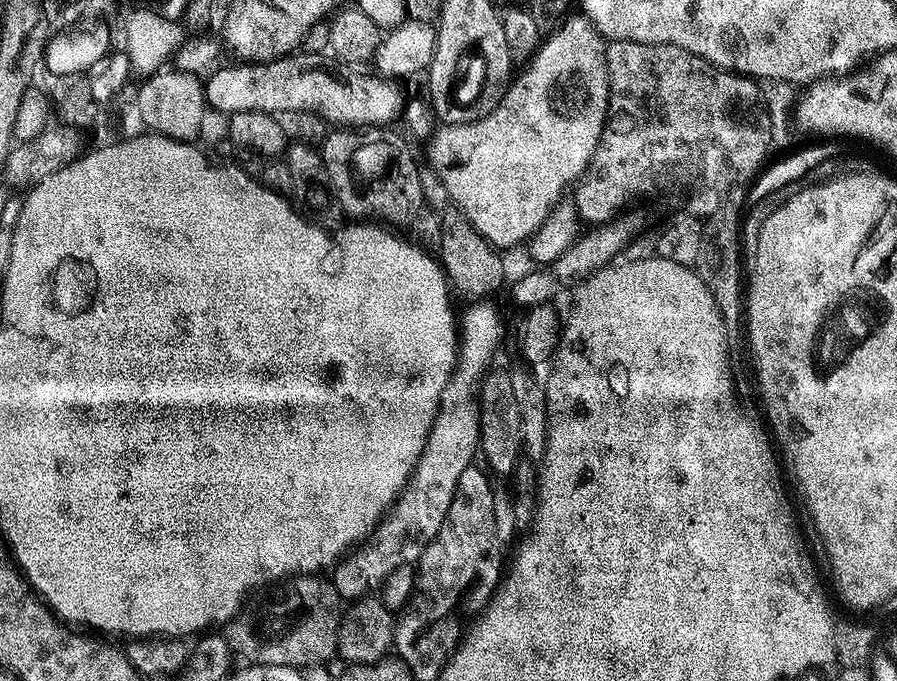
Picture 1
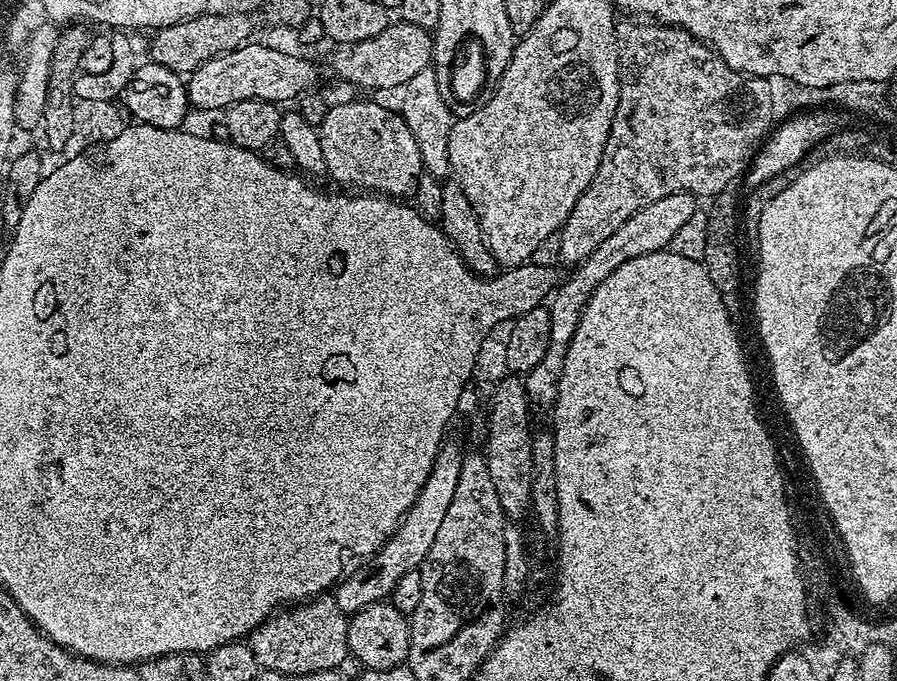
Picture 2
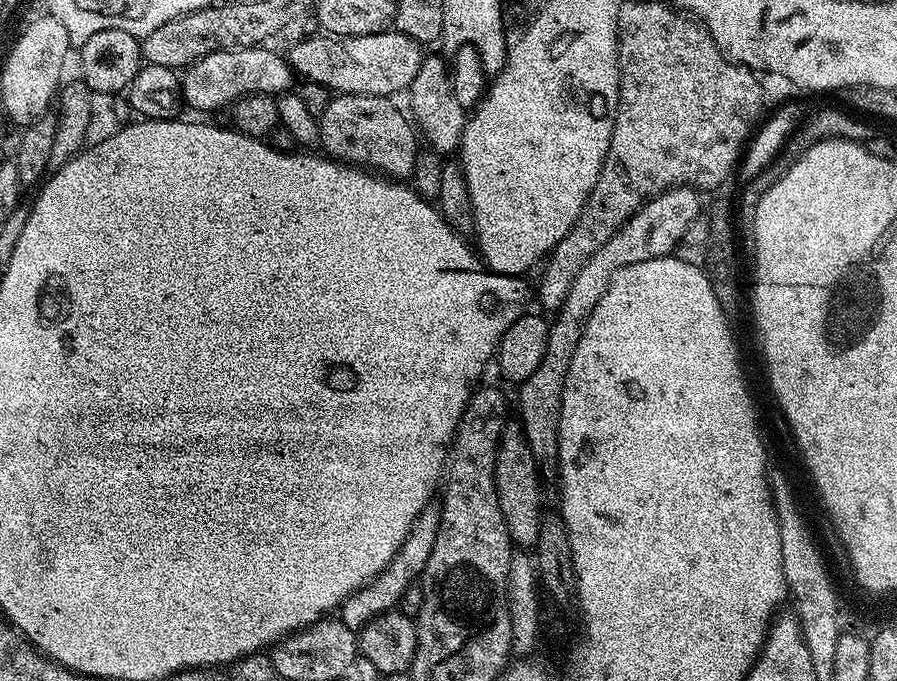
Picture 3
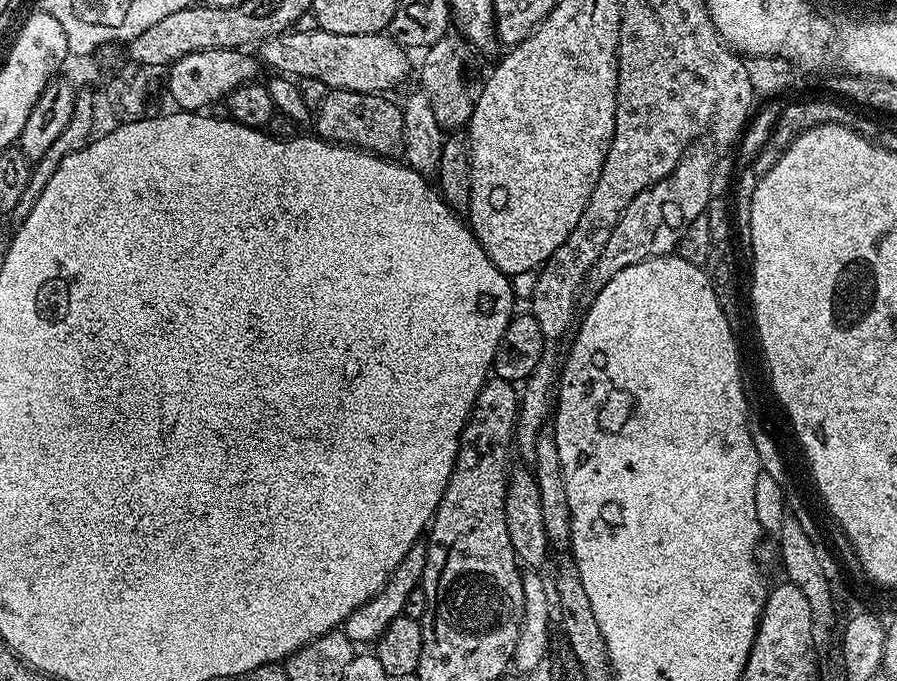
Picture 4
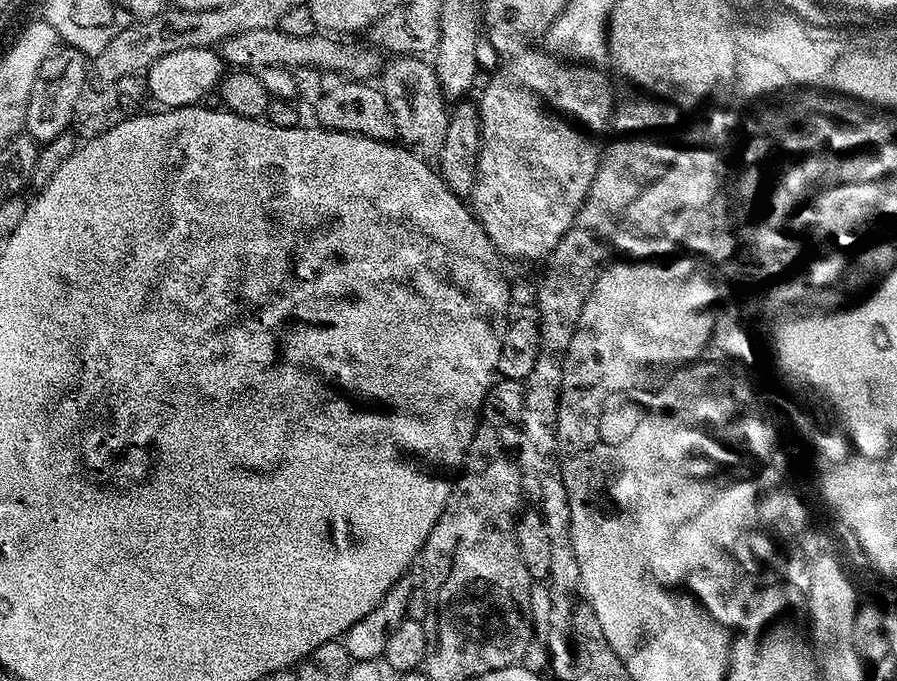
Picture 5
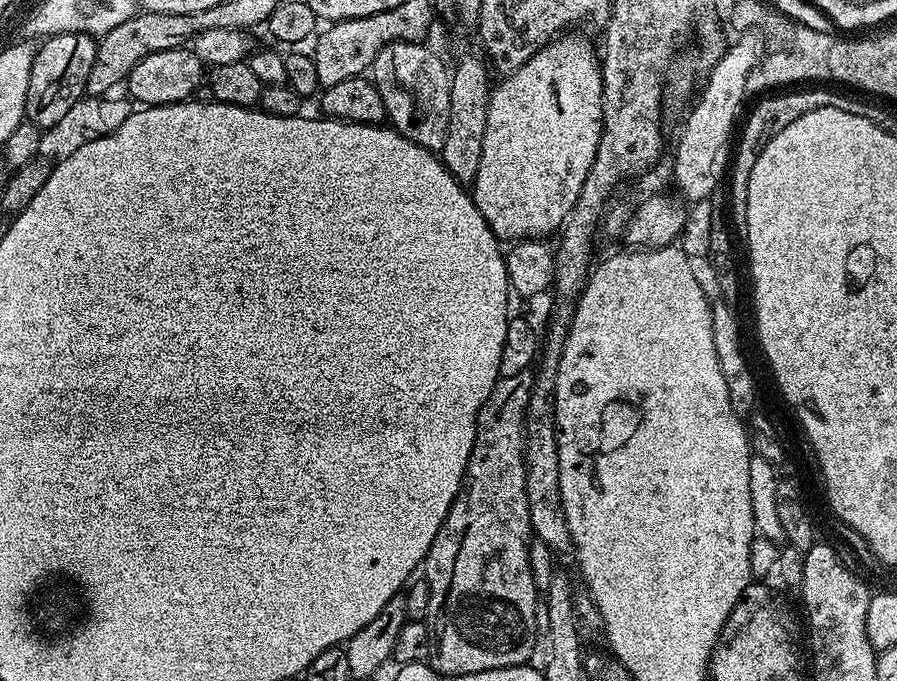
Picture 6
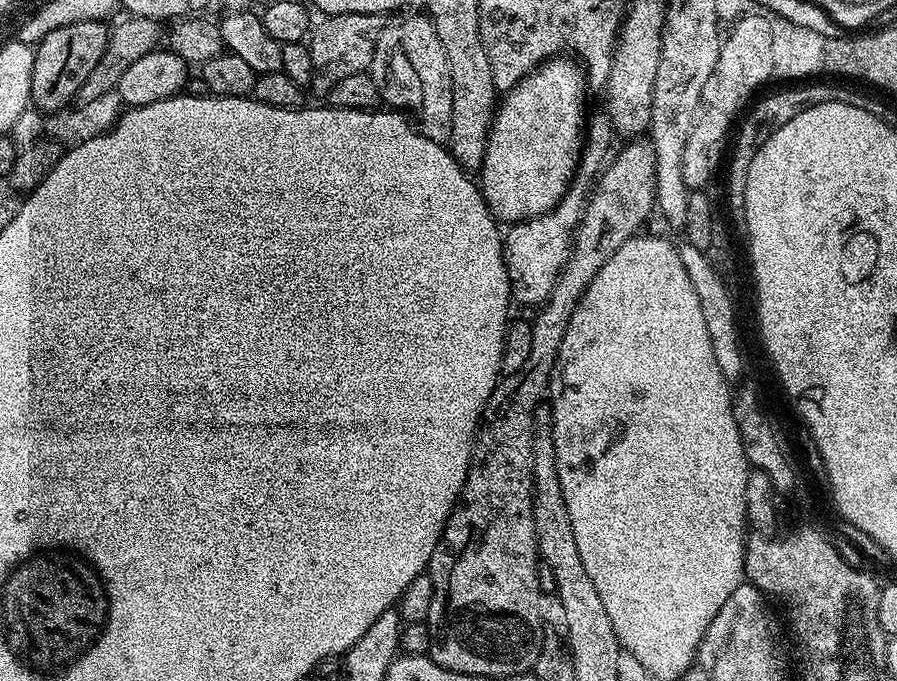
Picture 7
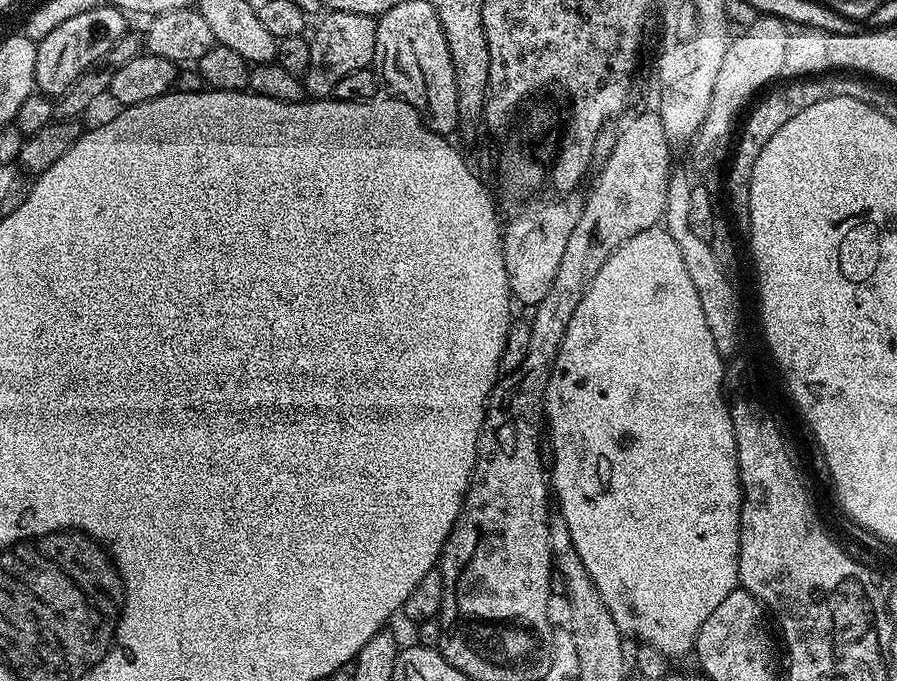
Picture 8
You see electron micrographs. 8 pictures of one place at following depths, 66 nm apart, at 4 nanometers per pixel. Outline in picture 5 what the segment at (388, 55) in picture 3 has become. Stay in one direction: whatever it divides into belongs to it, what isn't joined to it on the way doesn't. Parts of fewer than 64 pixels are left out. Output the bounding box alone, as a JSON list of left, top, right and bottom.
[218,27,382,79]

